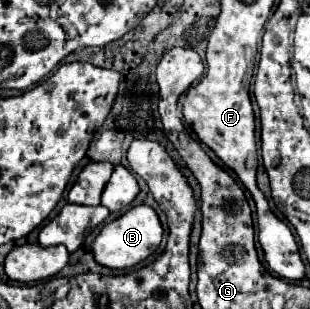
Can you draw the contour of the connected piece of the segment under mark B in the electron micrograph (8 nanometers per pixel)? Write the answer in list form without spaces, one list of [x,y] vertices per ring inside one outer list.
[[[133,206],[123,216],[103,226],[103,230],[93,242],[93,256],[101,266],[107,266],[111,270],[125,270],[149,258],[157,250],[161,240],[163,240],[163,226],[157,212],[151,206]]]

